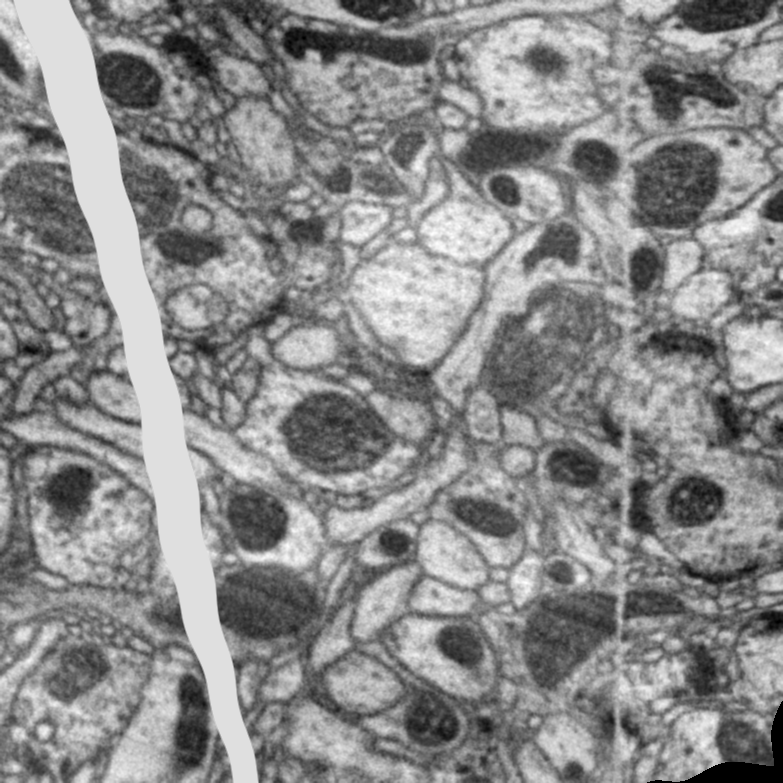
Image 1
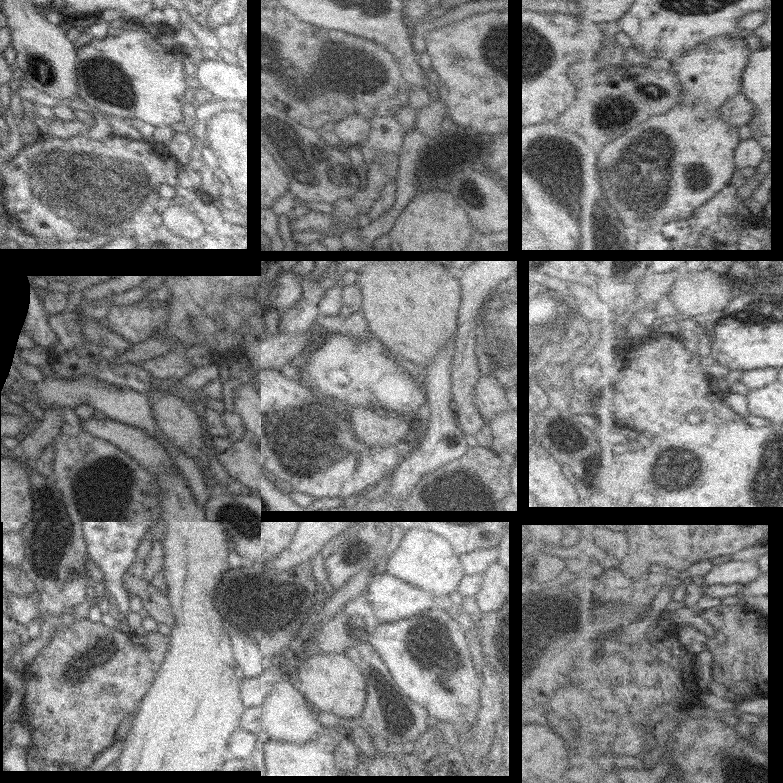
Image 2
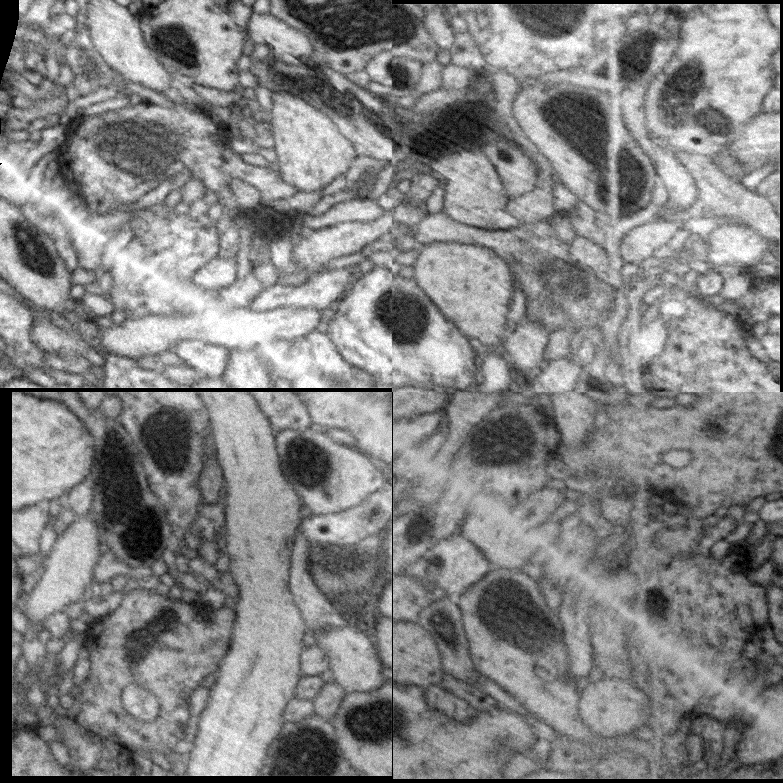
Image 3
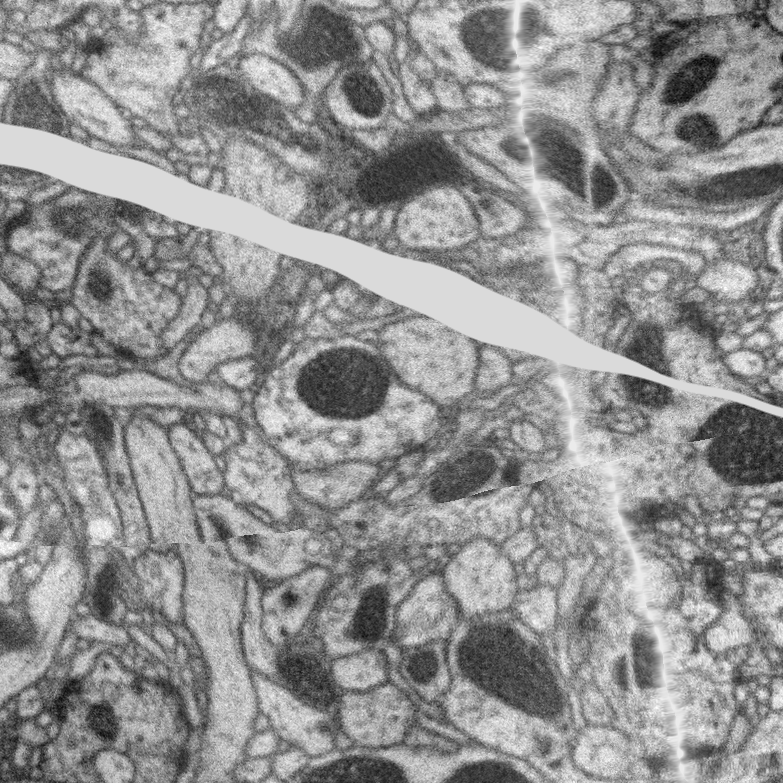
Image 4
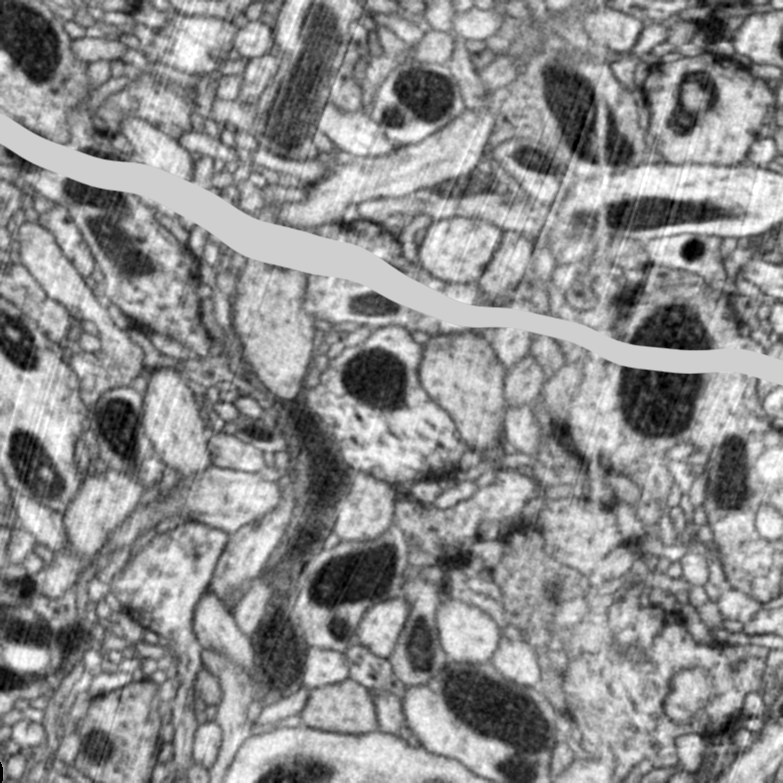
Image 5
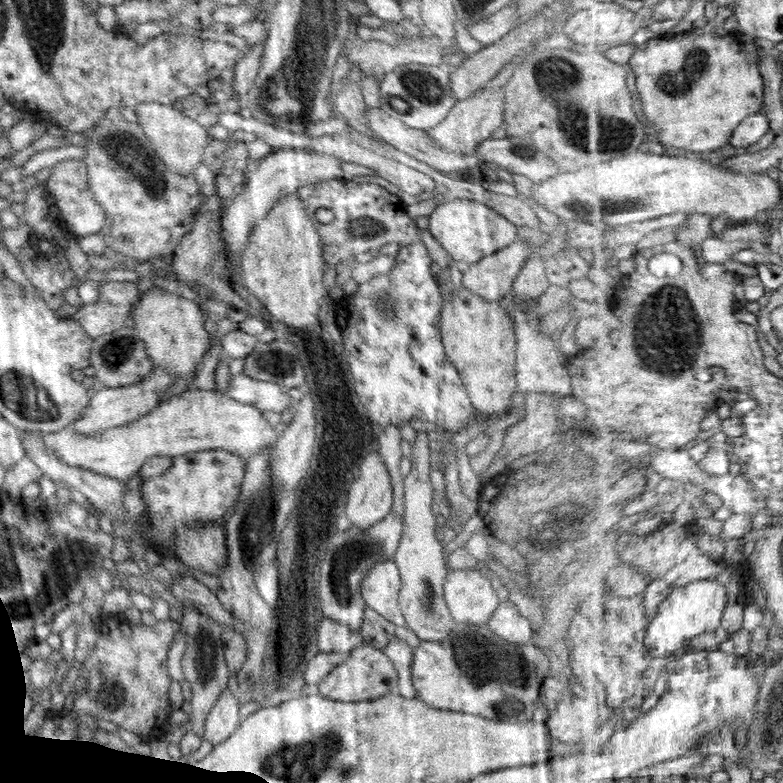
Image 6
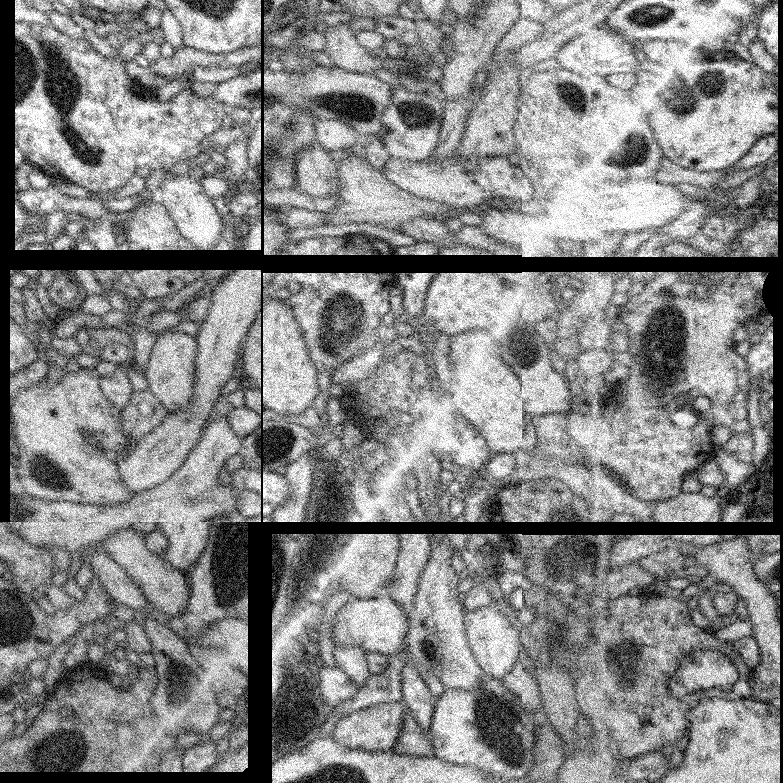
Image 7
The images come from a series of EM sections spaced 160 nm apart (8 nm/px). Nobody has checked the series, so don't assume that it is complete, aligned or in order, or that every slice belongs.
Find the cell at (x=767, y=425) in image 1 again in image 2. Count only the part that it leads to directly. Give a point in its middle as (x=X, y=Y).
(x=775, y=402)

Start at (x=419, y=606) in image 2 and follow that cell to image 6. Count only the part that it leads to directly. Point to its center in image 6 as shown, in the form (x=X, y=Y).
(x=379, y=590)

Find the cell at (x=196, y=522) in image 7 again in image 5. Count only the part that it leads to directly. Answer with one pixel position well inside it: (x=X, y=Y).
(x=166, y=581)

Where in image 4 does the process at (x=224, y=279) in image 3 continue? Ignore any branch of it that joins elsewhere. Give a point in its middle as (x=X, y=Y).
(x=193, y=303)

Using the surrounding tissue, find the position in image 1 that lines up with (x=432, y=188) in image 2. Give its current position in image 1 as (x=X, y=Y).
(x=466, y=194)

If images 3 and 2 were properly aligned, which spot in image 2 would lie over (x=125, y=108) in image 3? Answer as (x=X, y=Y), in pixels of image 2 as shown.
(x=73, y=148)

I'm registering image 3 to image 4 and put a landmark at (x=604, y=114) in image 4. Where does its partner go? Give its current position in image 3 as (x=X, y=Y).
(x=628, y=95)

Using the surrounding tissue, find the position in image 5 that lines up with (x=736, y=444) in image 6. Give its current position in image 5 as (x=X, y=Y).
(x=710, y=519)

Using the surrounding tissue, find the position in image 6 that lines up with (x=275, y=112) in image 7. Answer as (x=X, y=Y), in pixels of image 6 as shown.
(x=285, y=57)

